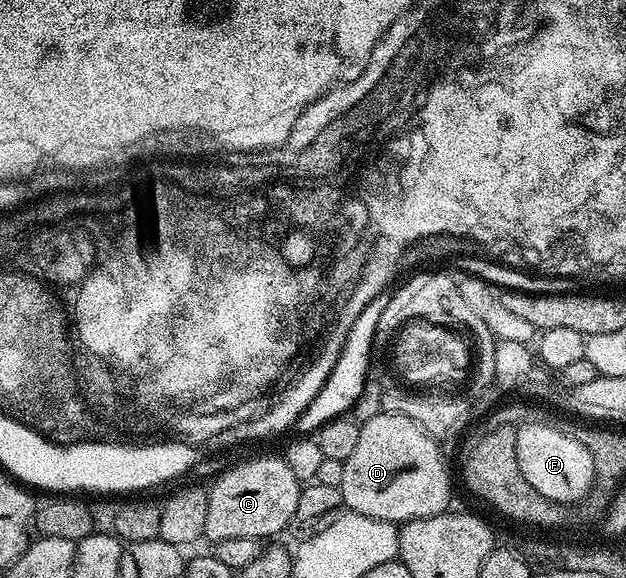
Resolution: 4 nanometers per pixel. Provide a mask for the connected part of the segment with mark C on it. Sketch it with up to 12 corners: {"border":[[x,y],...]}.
{"border":[[285,458],[230,467],[208,490],[205,538],[269,540],[296,513]]}

